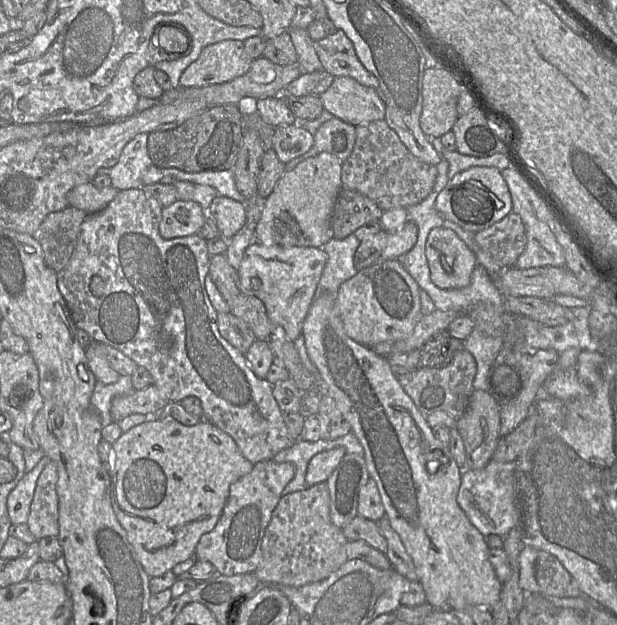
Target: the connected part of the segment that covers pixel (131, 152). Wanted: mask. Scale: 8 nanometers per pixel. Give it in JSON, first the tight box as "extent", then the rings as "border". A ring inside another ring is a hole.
{"extent":[98,133,152,191],"border":[[[147,133],[136,135],[123,147],[118,162],[111,168],[100,168],[98,174],[108,174],[111,186],[119,191],[141,188],[152,165],[147,145]]]}

